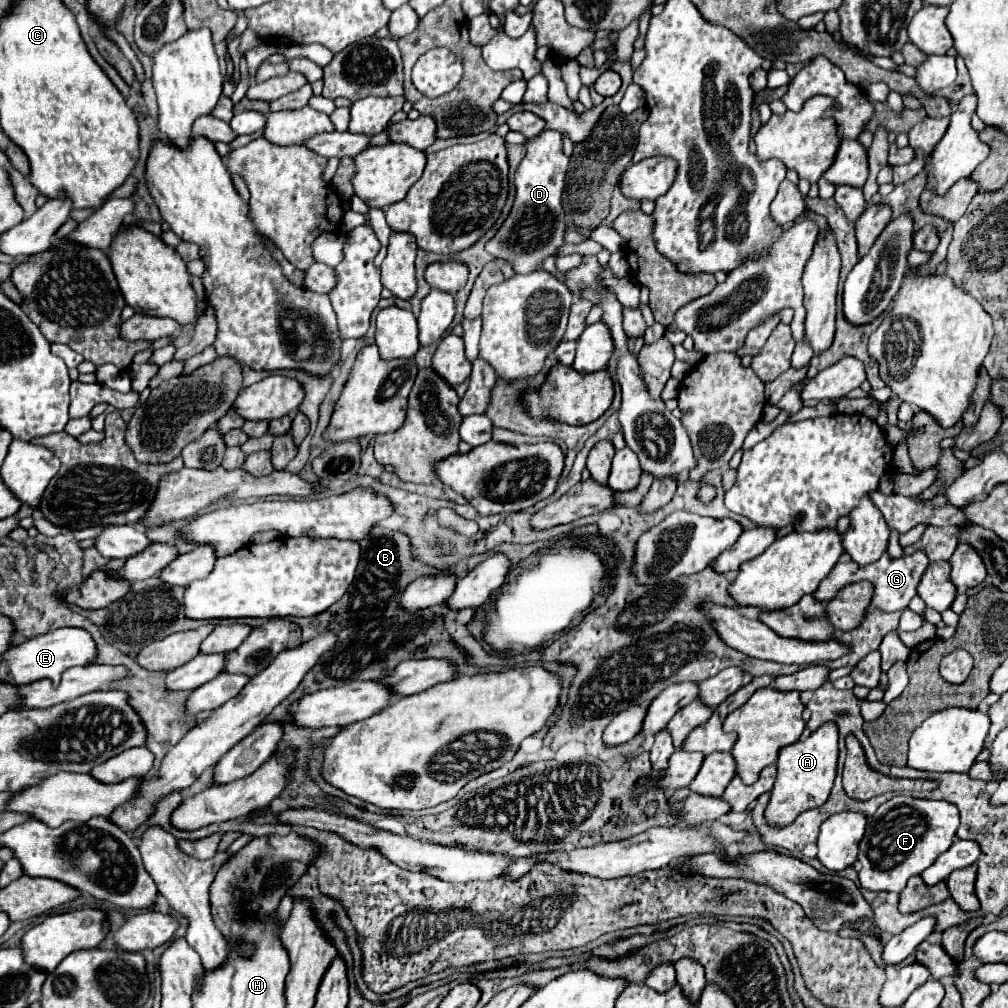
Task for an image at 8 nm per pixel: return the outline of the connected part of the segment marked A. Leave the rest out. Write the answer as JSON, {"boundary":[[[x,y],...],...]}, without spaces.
{"boundary":[[[835,723],[821,725],[805,741],[797,741],[791,747],[779,751],[777,761],[777,779],[771,791],[771,801],[765,809],[765,821],[771,827],[787,827],[797,819],[799,813],[823,805],[831,793],[835,769],[837,769],[837,727]]]}

